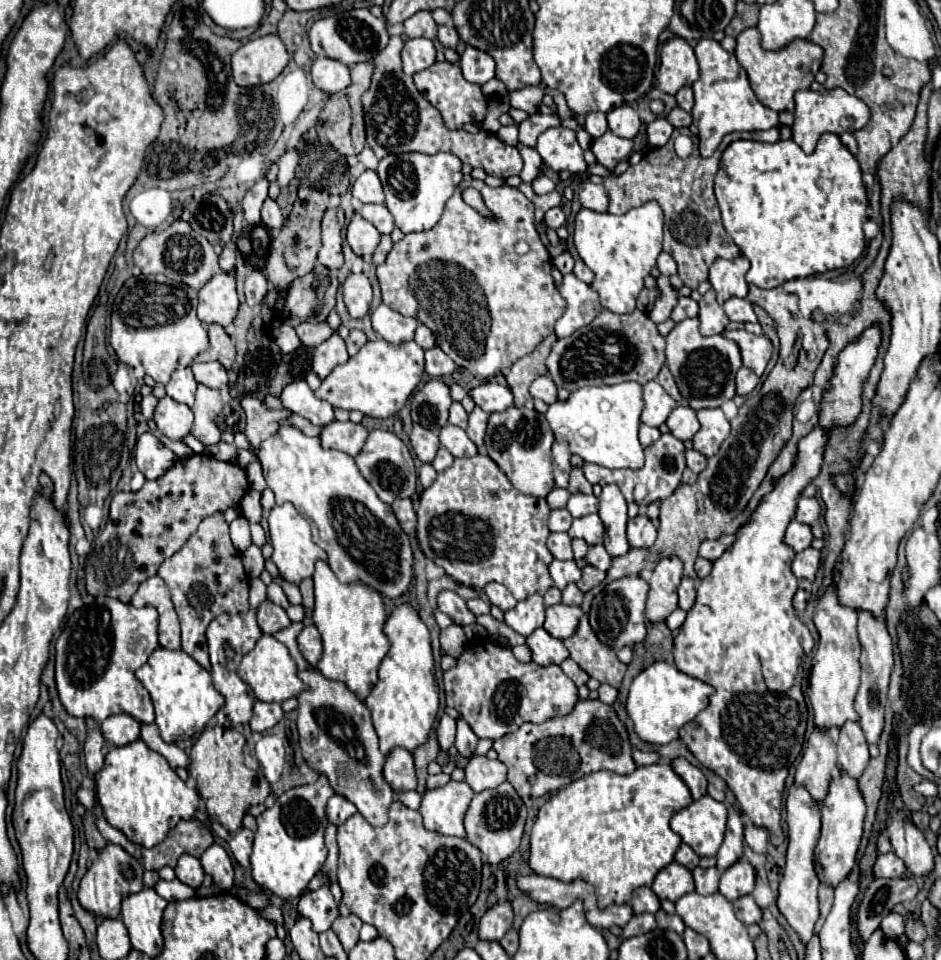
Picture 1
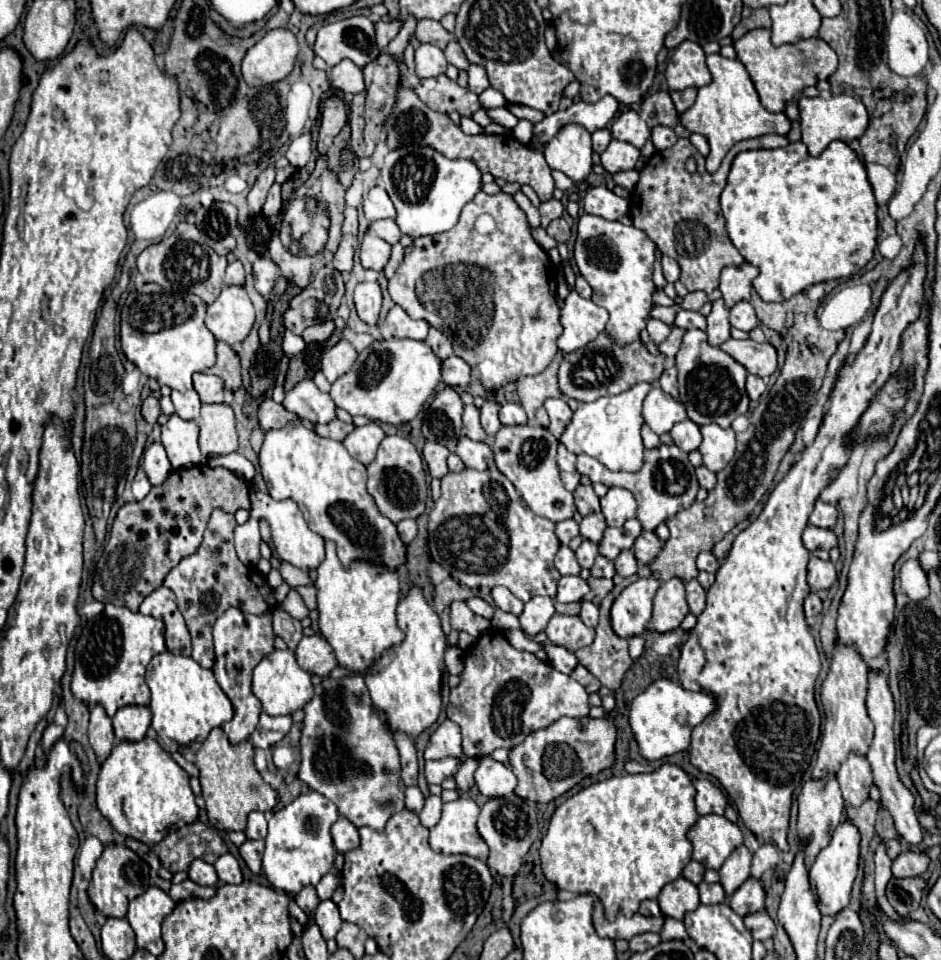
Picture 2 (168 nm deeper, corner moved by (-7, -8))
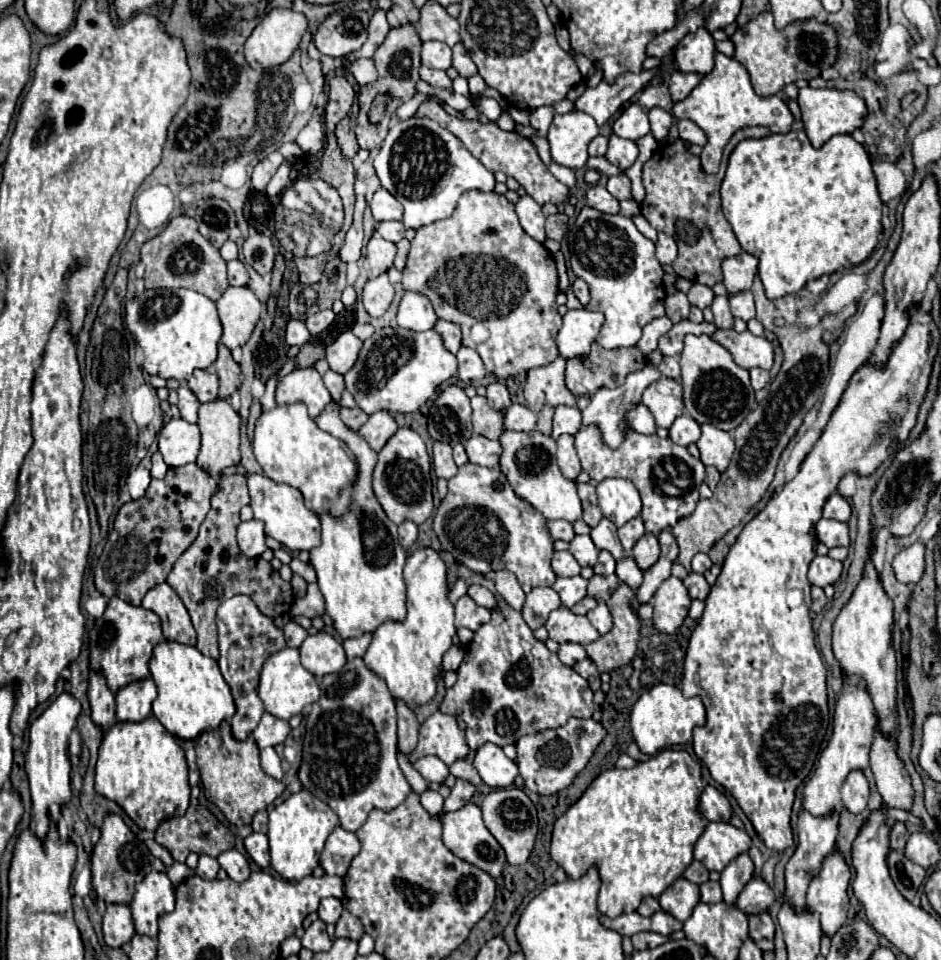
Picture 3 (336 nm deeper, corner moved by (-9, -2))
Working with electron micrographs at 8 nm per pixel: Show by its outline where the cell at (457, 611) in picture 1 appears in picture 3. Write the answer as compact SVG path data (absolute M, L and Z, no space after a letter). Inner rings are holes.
M461 596L455 604L455 626L461 628L469 628L469 630L477 630L479 626L487 624L491 620L491 612L487 608L477 606L469 596Z

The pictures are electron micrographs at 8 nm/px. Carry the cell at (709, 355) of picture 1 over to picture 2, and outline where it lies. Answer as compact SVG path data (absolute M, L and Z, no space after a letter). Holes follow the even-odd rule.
M687 330L675 362L679 370L679 400L683 402L689 420L695 424L719 424L721 428L729 428L737 416L749 410L749 396L745 392L747 370L721 348L709 346L705 332Z

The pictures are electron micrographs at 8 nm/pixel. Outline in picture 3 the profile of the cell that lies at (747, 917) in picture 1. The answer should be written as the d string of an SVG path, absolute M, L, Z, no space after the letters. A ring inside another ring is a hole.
M761 912L761 914L749 916L749 936L753 940L759 940L759 938L773 940L773 936L775 936L775 924L773 924L769 912Z

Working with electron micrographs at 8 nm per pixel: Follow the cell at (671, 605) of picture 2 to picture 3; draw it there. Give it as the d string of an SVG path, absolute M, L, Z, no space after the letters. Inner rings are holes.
M671 576L657 588L649 604L653 606L653 626L659 632L673 634L687 618L691 598L685 584Z

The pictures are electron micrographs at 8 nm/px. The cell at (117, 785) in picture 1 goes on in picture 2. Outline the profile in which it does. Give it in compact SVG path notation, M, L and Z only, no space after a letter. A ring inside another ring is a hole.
M149 736L137 742L123 740L113 746L97 776L97 808L109 818L117 832L147 846L153 846L169 832L195 822L199 812L189 786L189 774Z

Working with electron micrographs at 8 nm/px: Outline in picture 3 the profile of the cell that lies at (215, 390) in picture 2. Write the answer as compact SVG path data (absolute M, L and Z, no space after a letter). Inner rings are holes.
M207 370L193 372L191 380L187 382L191 392L199 398L199 402L213 402L217 400L219 392L219 378L215 374L209 374Z

